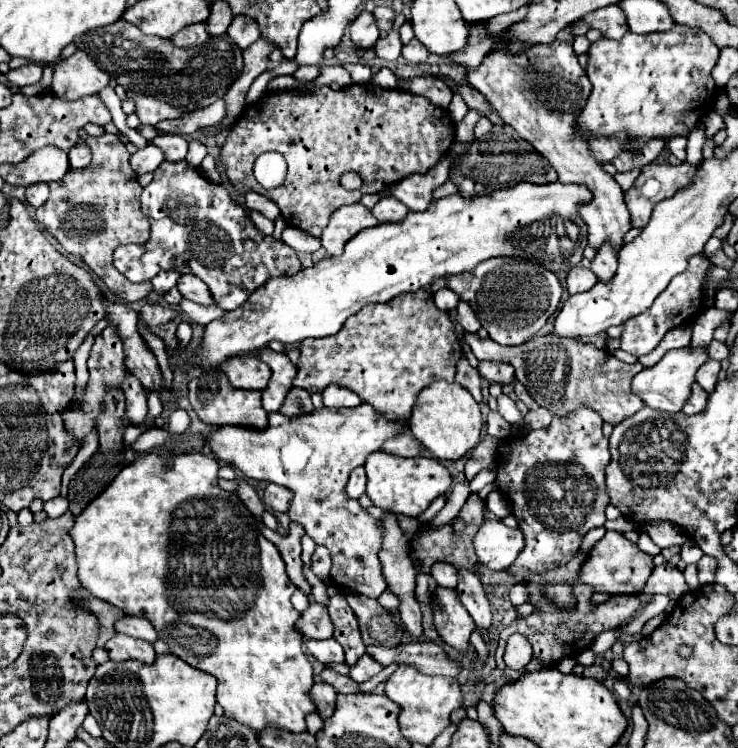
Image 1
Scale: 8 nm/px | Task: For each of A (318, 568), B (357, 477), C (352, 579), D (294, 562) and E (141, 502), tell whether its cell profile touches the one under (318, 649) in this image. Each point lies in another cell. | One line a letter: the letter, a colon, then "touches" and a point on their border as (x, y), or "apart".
A: apart
B: apart
C: apart
D: apart
E: touches (303, 646)

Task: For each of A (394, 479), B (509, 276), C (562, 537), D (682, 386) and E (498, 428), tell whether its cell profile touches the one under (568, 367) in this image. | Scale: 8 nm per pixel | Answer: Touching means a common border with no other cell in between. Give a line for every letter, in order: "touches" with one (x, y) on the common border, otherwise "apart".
A: apart
B: touches (509, 345)
C: touches (581, 407)
D: touches (631, 390)
E: apart

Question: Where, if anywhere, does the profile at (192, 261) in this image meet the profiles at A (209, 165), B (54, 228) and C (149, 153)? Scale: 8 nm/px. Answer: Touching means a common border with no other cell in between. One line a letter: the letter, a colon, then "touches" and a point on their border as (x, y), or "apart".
A: touches (206, 177)
B: touches (133, 243)
C: touches (158, 165)

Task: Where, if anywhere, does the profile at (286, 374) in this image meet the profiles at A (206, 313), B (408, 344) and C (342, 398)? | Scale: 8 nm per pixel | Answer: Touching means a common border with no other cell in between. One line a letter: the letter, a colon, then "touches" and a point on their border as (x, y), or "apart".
A: apart
B: touches (295, 376)
C: apart

